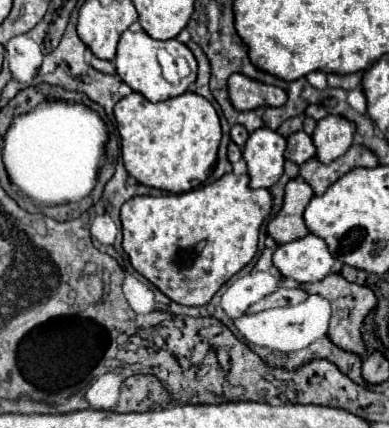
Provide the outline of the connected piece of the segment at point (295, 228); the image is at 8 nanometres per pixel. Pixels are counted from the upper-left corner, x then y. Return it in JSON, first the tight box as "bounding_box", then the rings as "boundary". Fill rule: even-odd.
{"bounding_box":[266,177,314,245],"boundary":[[[294,177],[286,183],[284,205],[282,205],[280,213],[266,227],[268,235],[278,245],[290,243],[290,241],[296,241],[296,239],[308,235],[302,213],[304,213],[306,205],[310,203],[312,195],[314,195],[312,187],[302,177]]]}

